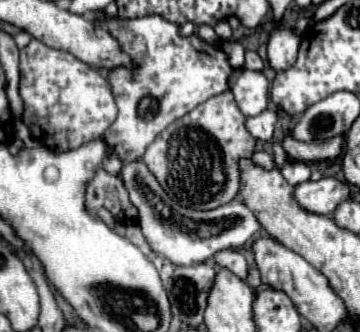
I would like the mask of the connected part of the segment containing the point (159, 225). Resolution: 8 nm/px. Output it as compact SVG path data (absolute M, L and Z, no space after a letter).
M132 161L124 165L120 177L130 193L132 205L140 213L138 223L152 251L170 259L174 265L202 263L220 249L242 247L248 239L262 231L262 225L254 217L254 213L240 199L234 199L232 203L216 207L212 211L194 211L188 207L180 207L164 193L160 183L154 179L154 175L142 161Z

